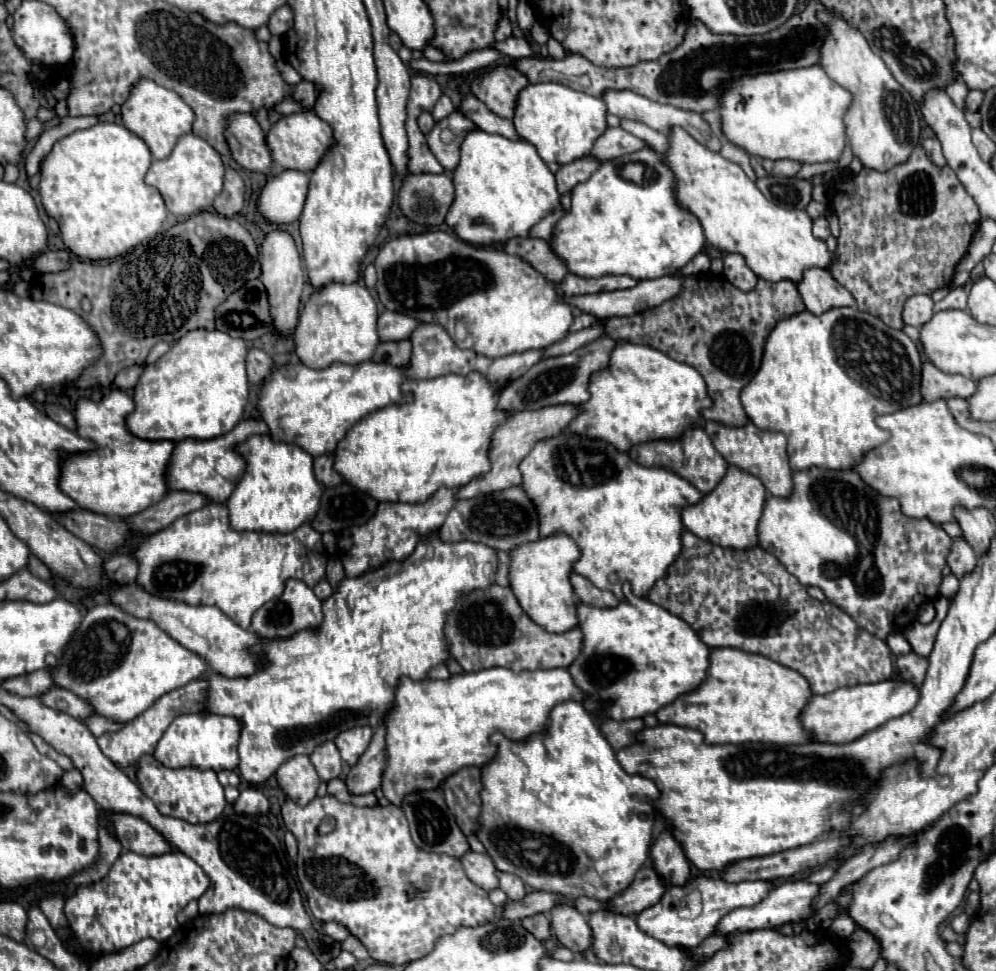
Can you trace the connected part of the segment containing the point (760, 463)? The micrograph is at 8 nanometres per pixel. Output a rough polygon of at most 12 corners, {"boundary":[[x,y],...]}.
{"boundary":[[705,422],[713,446],[771,496],[787,498],[793,478],[783,434],[753,422]]}

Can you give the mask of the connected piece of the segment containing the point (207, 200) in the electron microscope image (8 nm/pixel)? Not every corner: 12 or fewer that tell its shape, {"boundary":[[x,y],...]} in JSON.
{"boundary":[[185,134],[145,182],[171,214],[213,206],[223,190],[221,154]]}

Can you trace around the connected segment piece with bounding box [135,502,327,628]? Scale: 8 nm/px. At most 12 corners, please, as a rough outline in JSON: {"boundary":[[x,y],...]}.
{"boundary":[[211,502],[135,550],[137,584],[241,628],[287,580],[325,578],[321,534],[237,532]]}

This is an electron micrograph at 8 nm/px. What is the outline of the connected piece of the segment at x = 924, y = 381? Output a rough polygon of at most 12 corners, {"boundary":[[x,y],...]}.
{"boundary":[[923,364],[921,394],[939,398],[971,398],[977,382],[945,374]]}

